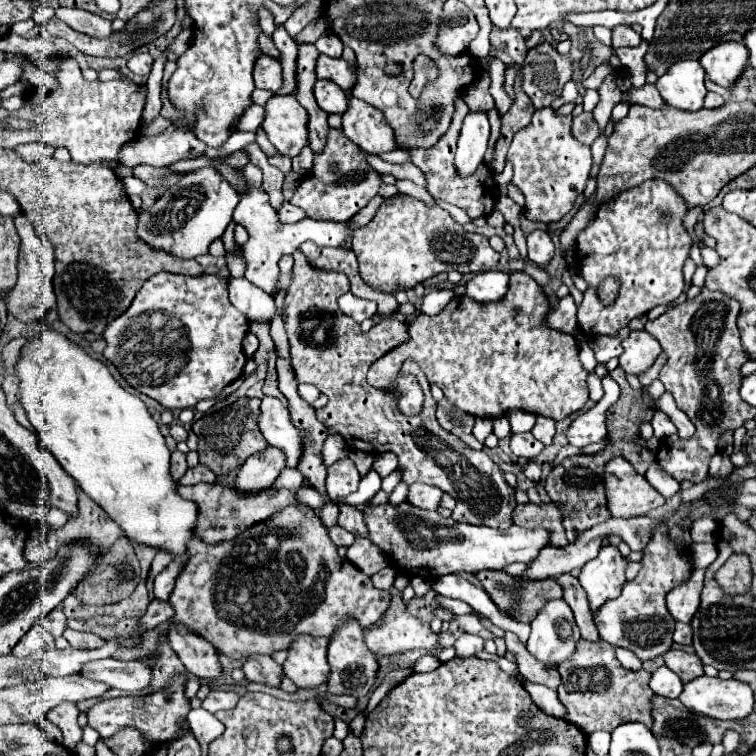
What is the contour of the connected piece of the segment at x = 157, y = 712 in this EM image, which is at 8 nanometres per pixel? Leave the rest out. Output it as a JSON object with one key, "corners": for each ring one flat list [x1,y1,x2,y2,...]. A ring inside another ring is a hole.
{"corners":[[175,676,171,688,151,696,101,700,87,712,87,718,89,718,89,726,95,728,103,740,109,740,111,736,115,736,115,732,123,728,137,728,139,732,143,732,145,740,149,740,151,744,161,744,161,742,169,742,175,736,179,722,187,716,189,710,191,706,189,700,185,698,185,678]]}

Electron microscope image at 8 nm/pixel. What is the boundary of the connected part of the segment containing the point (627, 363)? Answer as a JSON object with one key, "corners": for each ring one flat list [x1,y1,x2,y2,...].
{"corners":[[633,330,623,342,623,354,619,356,619,366,627,374,645,372,659,356,661,346,647,330]]}

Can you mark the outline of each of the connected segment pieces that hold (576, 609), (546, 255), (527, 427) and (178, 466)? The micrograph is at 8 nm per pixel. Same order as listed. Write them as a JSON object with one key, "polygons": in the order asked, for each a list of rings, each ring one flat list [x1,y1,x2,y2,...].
{"polygons":[[[571,574,557,576,555,580,563,586,563,600,571,606,571,610,575,614,575,620,577,620,577,626,581,630,581,636,587,638,587,640,599,640,599,634,597,634,595,626,591,624,589,604,587,604,587,598,583,594,583,588,581,588,579,580]],[[533,230,533,232,527,236,527,250,529,250,527,258,529,258,535,266,539,266,539,268,543,268,543,266,553,258,553,254,555,254,553,240,551,240,551,236,549,236,547,232,543,232,543,230]],[[511,410,505,414,511,422,511,430,513,434,519,434,519,432,531,432,531,428,535,426,535,414,529,414,525,410]],[[179,450,171,452,171,476,173,476,175,480,179,480,185,472,187,472,185,454,183,454,183,452,179,452]]]}

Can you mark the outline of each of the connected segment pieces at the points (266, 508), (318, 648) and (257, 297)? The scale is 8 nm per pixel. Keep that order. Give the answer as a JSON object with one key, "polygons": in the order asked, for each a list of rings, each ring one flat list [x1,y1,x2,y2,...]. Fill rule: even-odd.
{"polygons":[[[199,482,193,486,179,486,179,494,187,500,197,502,197,506,199,506,197,536,207,544,231,540,231,538,239,536,239,532,251,528,251,524,269,520,271,516,275,516,275,512,281,512,283,508,297,504,295,490,279,488,273,492,273,488,267,488,265,492,259,492,255,496,239,496,239,490,233,484,221,484,221,482,215,482,215,484]],[[299,636,291,648,289,658,283,664,285,676,297,688,317,688,327,682,327,638]],[[229,278,231,304,241,310,249,320,271,320,275,314,273,296,255,288,245,278]]]}

